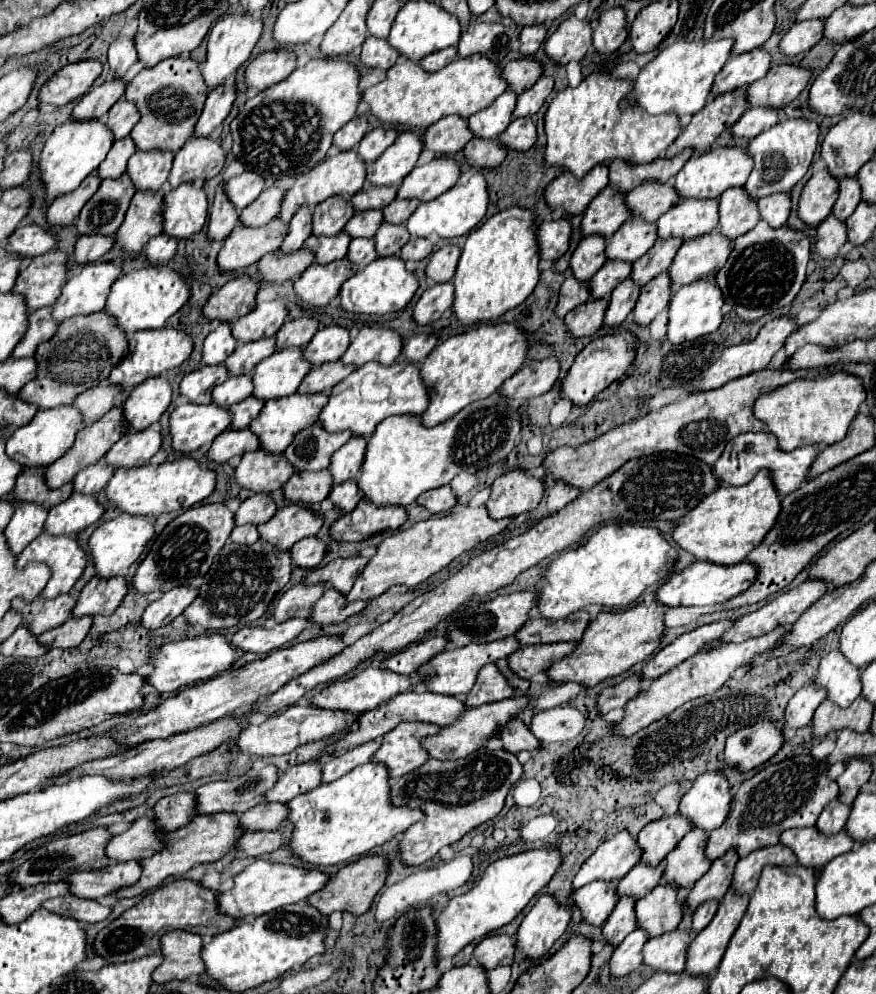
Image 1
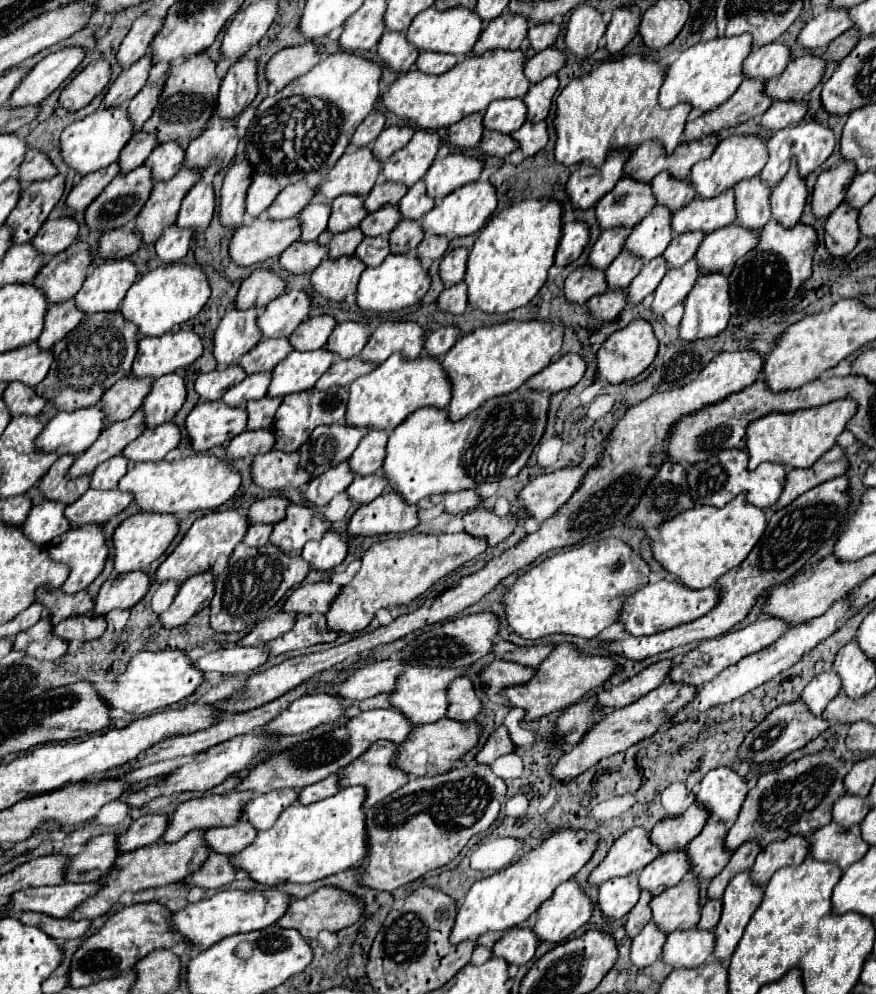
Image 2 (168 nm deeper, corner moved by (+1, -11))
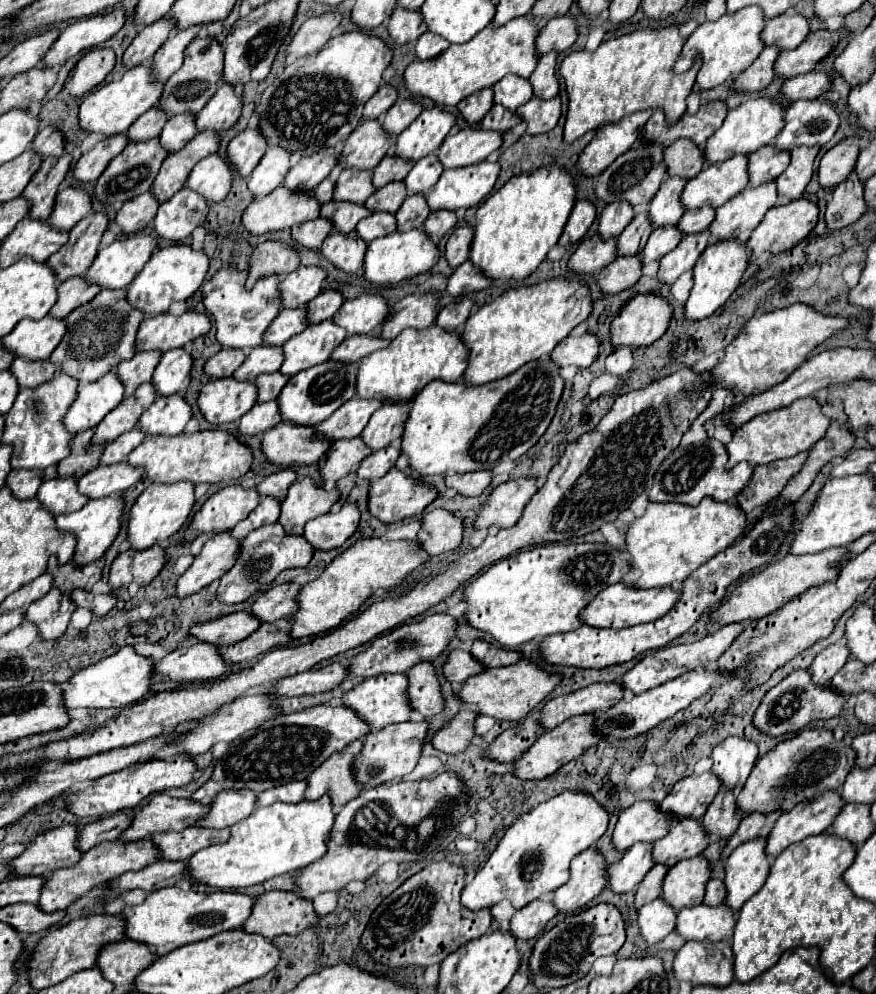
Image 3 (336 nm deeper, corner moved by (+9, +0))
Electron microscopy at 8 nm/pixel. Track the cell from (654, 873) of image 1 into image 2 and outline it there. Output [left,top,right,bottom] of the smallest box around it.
[638,851,690,897]

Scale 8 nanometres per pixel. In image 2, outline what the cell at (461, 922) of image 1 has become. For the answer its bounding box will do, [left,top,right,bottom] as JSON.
[450,829,598,945]

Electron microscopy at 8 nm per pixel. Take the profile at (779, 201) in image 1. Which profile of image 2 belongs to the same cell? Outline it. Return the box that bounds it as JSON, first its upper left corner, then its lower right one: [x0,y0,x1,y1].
[770,165,806,227]

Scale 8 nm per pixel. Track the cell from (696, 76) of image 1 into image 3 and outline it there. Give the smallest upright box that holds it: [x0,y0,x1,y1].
[674,6,766,90]

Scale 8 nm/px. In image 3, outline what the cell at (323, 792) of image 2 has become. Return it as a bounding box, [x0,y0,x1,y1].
[256,782,306,806]

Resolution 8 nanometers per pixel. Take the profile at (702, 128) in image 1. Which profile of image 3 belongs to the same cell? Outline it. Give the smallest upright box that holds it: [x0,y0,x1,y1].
[734,46,780,92]

